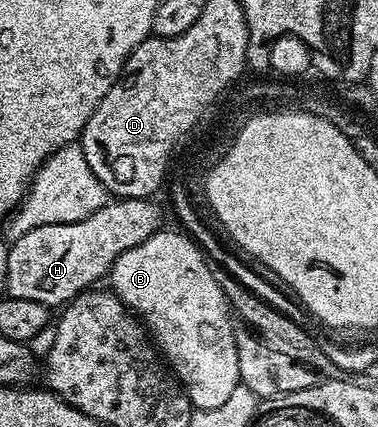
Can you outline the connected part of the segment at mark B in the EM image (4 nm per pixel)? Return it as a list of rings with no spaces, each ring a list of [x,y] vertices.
[[[167,227],[160,228],[145,243],[125,251],[113,263],[109,274],[110,292],[120,297],[124,305],[143,322],[156,350],[175,374],[195,409],[212,409],[226,403],[238,387],[237,326],[231,322],[233,310],[221,291],[217,279],[211,274],[212,266],[202,249],[183,231],[174,233]]]

